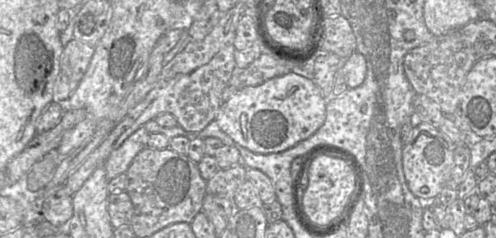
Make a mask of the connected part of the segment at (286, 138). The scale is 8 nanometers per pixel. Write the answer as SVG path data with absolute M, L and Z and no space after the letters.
M289 71L259 85L240 88L222 103L215 121L229 137L252 152L282 152L307 139L322 126L327 102L312 79Z

